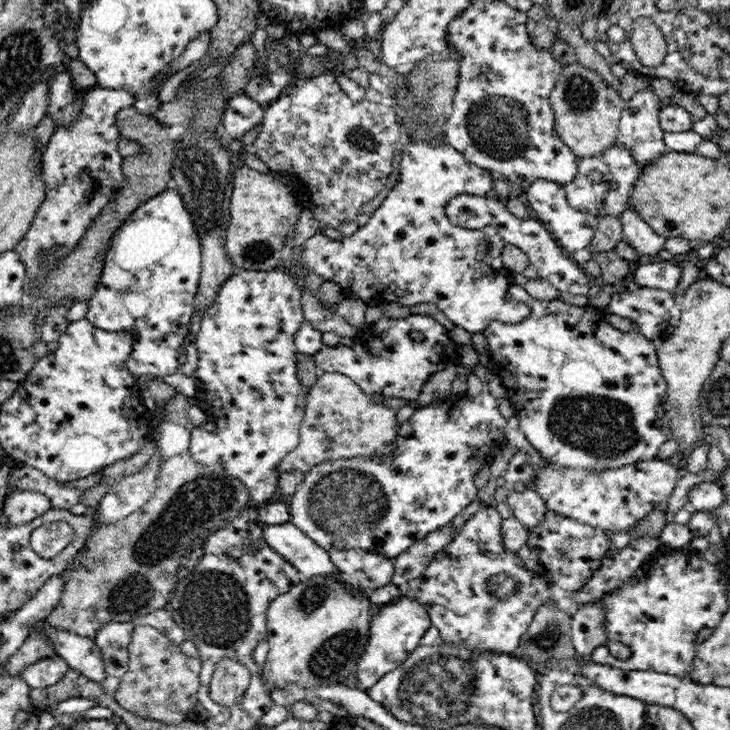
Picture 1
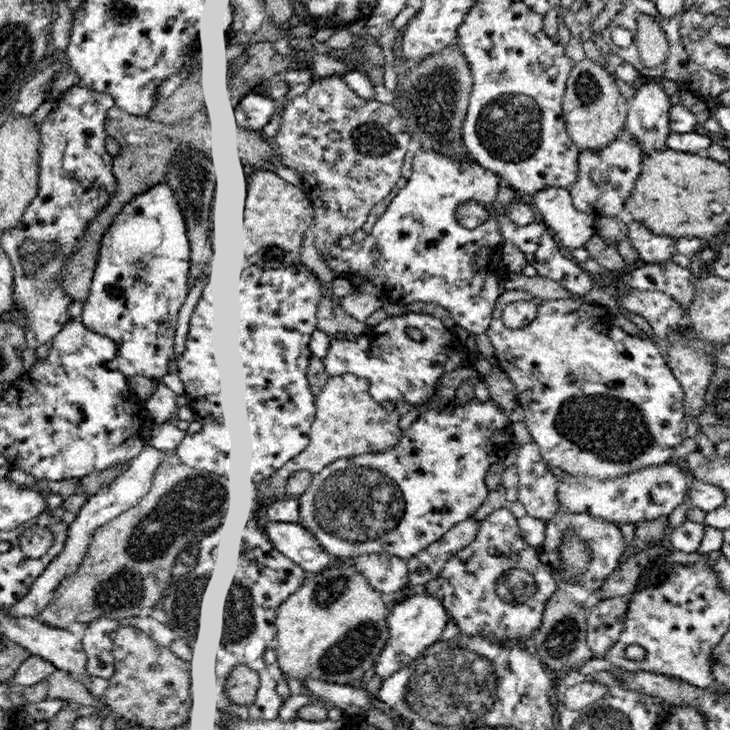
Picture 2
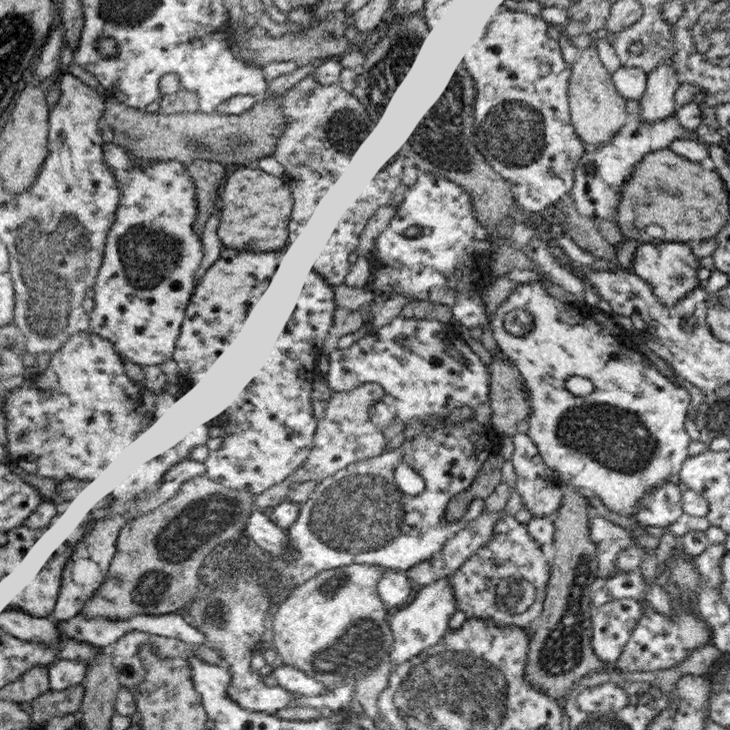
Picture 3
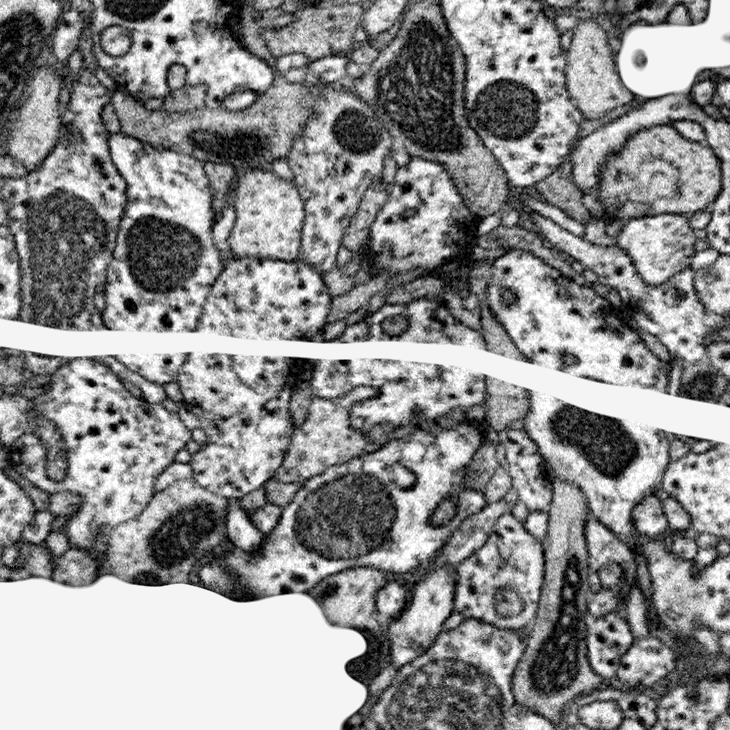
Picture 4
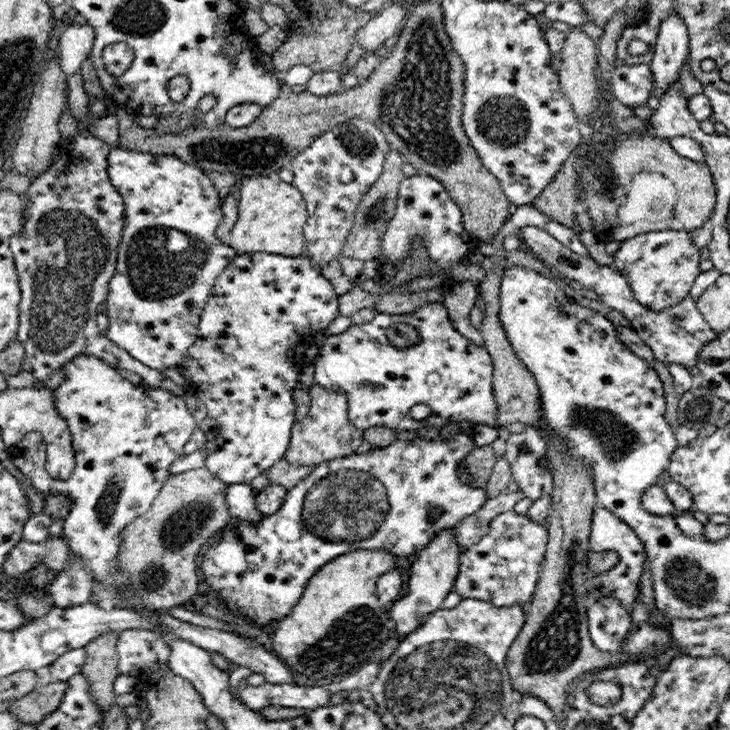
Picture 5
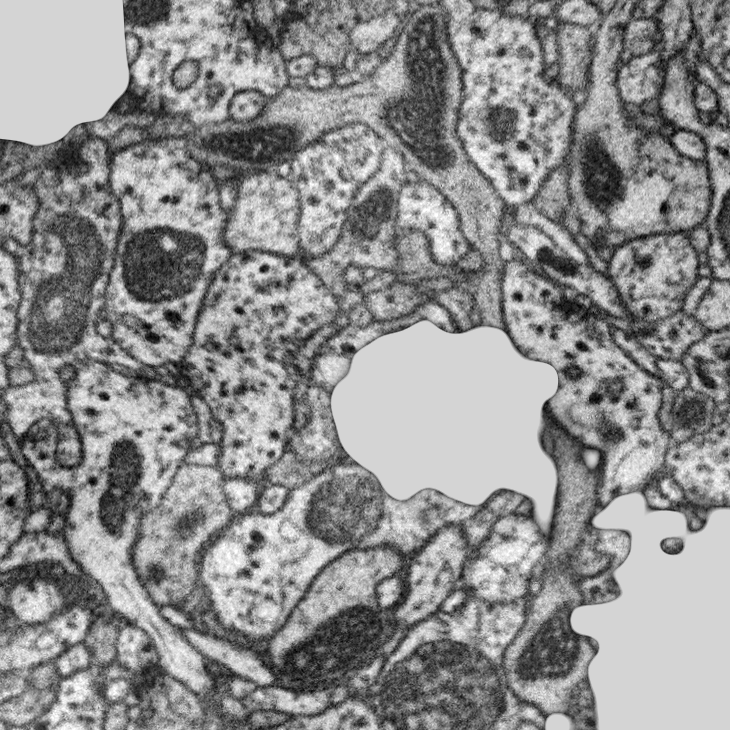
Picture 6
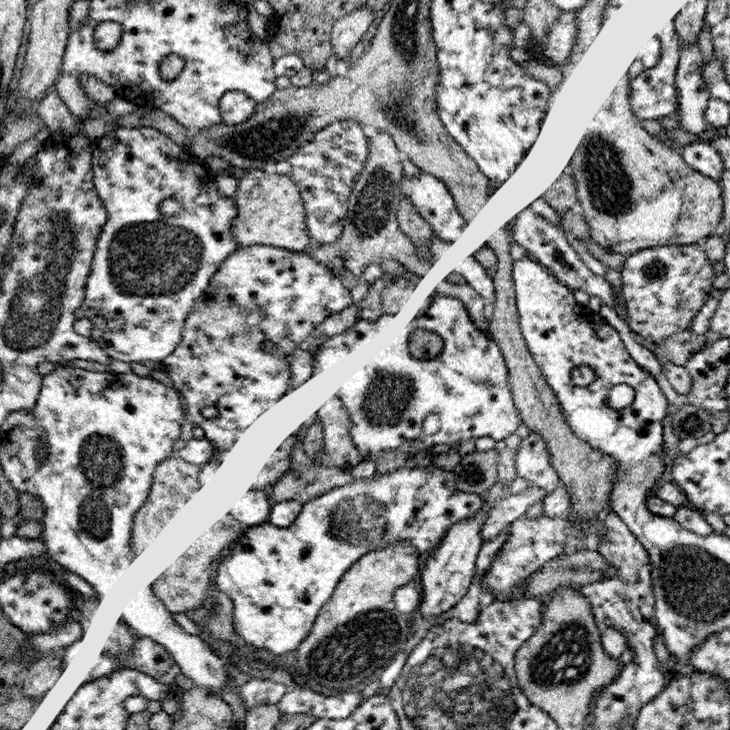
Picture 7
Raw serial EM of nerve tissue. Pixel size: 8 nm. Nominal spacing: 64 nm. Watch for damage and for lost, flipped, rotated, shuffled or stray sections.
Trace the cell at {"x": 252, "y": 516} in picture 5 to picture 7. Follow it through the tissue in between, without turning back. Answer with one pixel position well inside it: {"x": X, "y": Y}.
{"x": 251, "y": 506}

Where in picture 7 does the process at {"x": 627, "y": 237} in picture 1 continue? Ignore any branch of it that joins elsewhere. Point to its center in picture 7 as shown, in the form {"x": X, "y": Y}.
{"x": 664, "y": 288}

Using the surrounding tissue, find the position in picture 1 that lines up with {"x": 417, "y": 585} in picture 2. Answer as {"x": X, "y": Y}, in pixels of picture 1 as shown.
{"x": 404, "y": 585}

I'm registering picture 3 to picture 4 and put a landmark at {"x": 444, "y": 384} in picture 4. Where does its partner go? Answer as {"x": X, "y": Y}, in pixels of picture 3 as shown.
{"x": 452, "y": 388}

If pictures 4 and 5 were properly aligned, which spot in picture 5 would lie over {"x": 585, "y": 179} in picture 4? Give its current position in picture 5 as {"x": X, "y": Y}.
{"x": 584, "y": 197}

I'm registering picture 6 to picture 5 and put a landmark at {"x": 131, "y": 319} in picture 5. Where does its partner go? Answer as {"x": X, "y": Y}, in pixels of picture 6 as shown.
{"x": 128, "y": 320}

